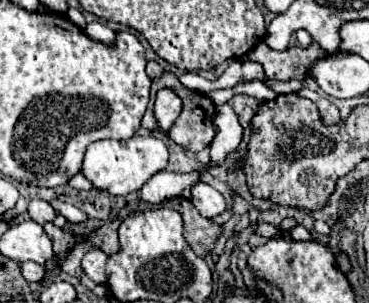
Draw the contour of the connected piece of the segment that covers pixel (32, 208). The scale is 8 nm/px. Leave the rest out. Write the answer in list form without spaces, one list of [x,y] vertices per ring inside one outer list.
[[[31,201],[29,203],[29,217],[39,223],[39,225],[45,225],[47,221],[53,221],[57,215],[57,211],[53,211],[53,207],[47,203],[47,201]]]

